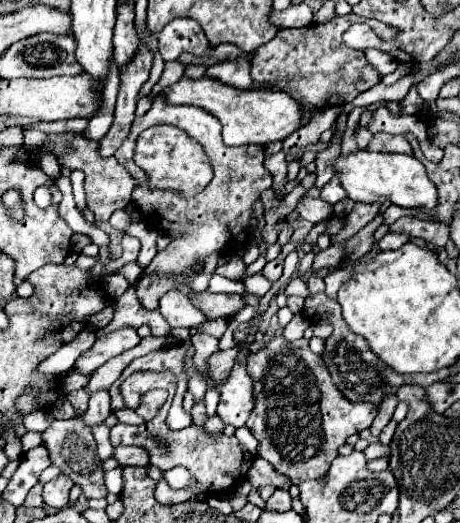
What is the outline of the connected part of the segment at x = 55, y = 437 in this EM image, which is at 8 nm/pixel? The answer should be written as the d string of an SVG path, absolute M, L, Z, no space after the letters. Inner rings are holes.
M81 418L53 420L53 424L43 432L43 442L45 442L45 448L49 450L51 464L57 466L61 474L69 476L77 486L81 486L81 492L85 498L107 496L107 488L103 482L103 468L97 456L96 442L91 428Z

